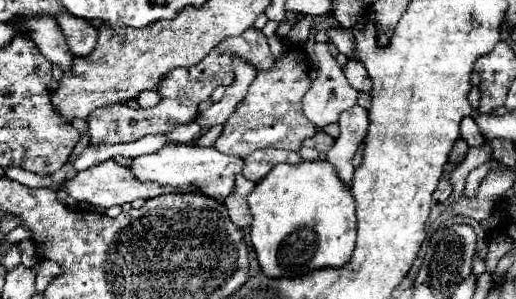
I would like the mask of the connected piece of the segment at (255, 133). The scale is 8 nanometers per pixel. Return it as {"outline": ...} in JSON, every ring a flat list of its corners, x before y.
{"outline":[[291,47,275,61,273,69,257,73,257,77,249,85,247,95,231,113,229,121,223,127,223,133,215,141,215,149,237,157,247,157,249,153,263,147,299,151,301,143,317,133,317,127,303,115,301,109,301,97,311,87,309,67,311,65,307,63,303,49]]}

